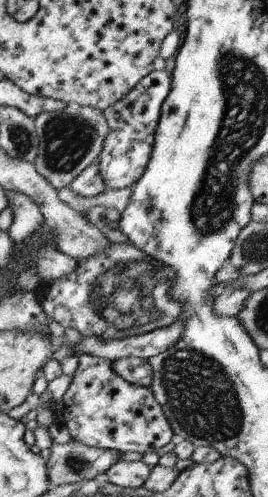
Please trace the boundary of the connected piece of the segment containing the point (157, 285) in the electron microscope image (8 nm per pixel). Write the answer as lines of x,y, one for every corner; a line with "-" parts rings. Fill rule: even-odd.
111,243
101,252
95,253
93,256
88,256
87,258
77,259
76,261
77,265
72,272
51,281
49,284
37,285
37,288
35,288
34,291
35,298
40,304
44,315
49,318
49,320
55,320
57,324
61,325
61,328
74,328
82,337
94,336
102,339
124,339
125,337
134,337
161,327
166,327
180,318
180,315
182,314
182,304
170,295
170,288
172,287
172,284
175,283
176,277
174,275
174,270
171,267
164,265
161,261
157,261
152,259
151,256
147,256
142,250
133,247
130,243

